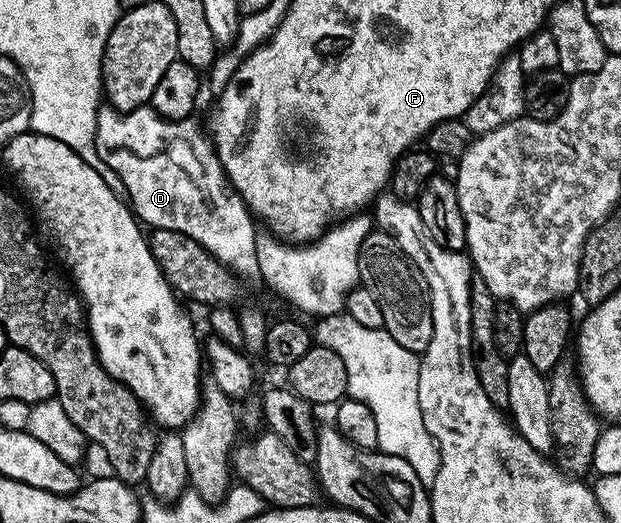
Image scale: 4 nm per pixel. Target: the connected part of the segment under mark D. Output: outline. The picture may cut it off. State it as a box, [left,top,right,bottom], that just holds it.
[95,105,260,280]

